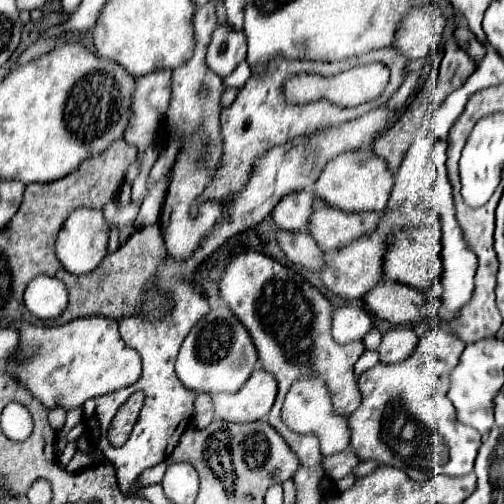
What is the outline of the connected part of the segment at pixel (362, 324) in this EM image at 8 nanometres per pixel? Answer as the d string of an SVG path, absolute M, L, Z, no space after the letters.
M341 306L333 314L333 338L339 344L363 342L371 328L371 316L361 306Z

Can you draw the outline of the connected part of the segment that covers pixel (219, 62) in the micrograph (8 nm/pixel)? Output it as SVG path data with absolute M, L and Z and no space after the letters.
M217 26L207 50L207 64L217 72L221 78L229 76L239 62L245 60L247 46L245 46L245 34L237 32L229 26Z

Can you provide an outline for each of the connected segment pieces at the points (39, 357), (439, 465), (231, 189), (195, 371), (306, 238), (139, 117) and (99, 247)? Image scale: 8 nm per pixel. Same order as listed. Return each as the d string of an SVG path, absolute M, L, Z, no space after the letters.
M101 316L93 318L77 318L69 324L63 326L33 326L29 322L13 322L11 324L19 332L19 352L13 356L11 364L11 374L15 380L25 386L47 410L61 406L63 410L71 408L81 408L85 400L97 398L103 394L109 394L117 388L129 386L137 382L141 376L141 358L135 350L127 348L125 342L121 342L117 322Z
M435 328L419 340L415 352L407 360L399 364L377 364L359 376L359 390L363 400L361 406L347 418L347 424L351 430L351 450L363 462L377 460L387 466L397 466L417 482L425 482L435 474L465 476L473 470L473 462L481 446L481 434L457 422L455 410L447 398L447 376L449 370L453 370L453 366L459 362L463 348L463 340L441 328Z
M381 48L381 50L369 52L369 54L361 56L361 58L355 58L355 66L369 64L369 62L383 62L391 70L389 84L381 92L381 96L377 96L375 100L359 104L359 106L351 106L351 108L337 106L337 104L333 104L329 100L307 102L307 104L301 104L301 106L287 104L283 94L281 94L281 86L277 86L277 84L285 82L285 78L289 78L293 74L299 74L299 72L315 72L315 74L333 76L333 74L337 74L337 68L339 68L339 72L353 68L353 58L351 60L341 60L341 62L277 60L277 62L267 66L267 70L265 70L265 74L261 78L251 76L249 82L241 88L237 100L229 108L225 108L221 112L221 134L223 134L225 166L221 166L219 172L213 176L213 180L209 184L209 190L205 190L203 198L215 198L217 200L217 198L229 198L229 196L241 192L245 182L247 182L247 178L249 178L249 172L251 172L249 166L253 166L269 148L285 144L285 142L289 142L289 140L293 140L297 136L303 136L303 134L309 134L309 132L315 132L315 130L321 130L321 128L329 128L329 126L337 126L337 124L347 122L347 120L353 120L353 118L361 116L363 112L369 112L369 110L377 108L377 106L385 104L393 96L393 92L401 86L401 82L405 80L409 60L403 54L399 54L395 48Z
M217 304L187 334L175 364L179 380L195 392L237 392L257 364L257 350L239 318L227 304Z
M279 230L277 242L293 264L299 264L299 266L303 266L305 270L311 270L311 272L319 272L323 268L325 254L317 246L317 242L313 242L311 234Z
M171 70L153 72L149 76L135 78L135 92L131 96L131 118L123 132L123 140L131 146L135 146L139 152L143 152L157 136L157 130L161 126L161 120L165 116L165 110L169 106L169 94L171 94Z
M79 208L75 210L63 224L59 236L57 236L57 258L69 270L71 274L87 274L99 266L99 262L108 253L110 226L103 214L99 210L89 210L89 208Z

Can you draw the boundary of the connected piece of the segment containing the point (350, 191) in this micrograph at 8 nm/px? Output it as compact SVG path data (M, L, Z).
M355 150L333 158L319 180L315 182L315 194L327 206L339 208L343 212L383 212L393 188L393 174L385 166L385 160L377 158L373 152Z

